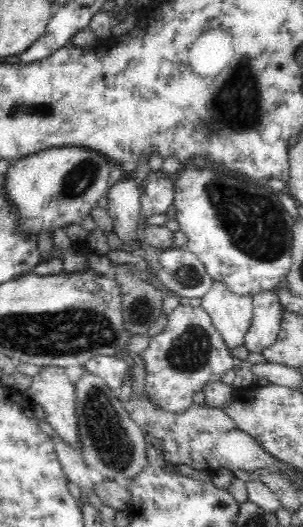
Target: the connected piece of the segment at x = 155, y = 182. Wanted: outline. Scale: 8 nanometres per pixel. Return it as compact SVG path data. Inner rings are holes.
M150 174L144 183L145 193L141 195L141 217L152 213L166 214L174 199L173 182L166 174Z

